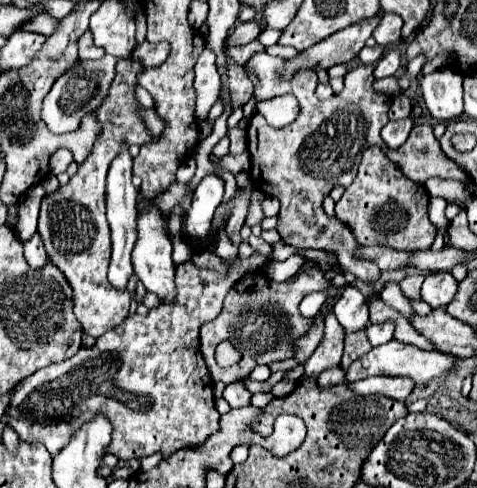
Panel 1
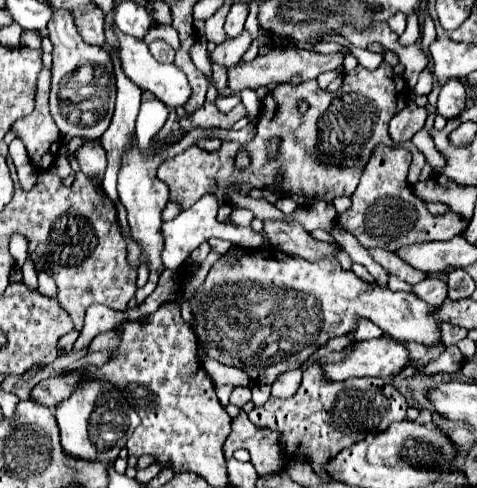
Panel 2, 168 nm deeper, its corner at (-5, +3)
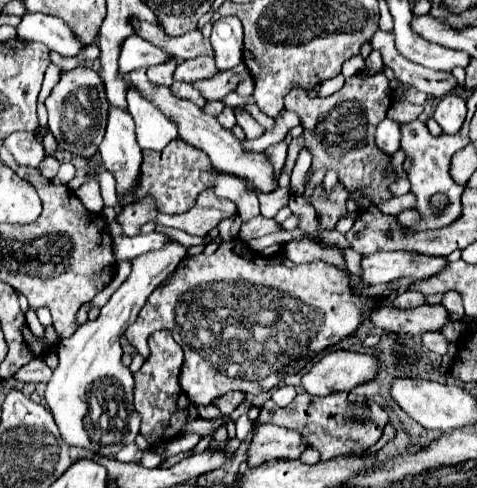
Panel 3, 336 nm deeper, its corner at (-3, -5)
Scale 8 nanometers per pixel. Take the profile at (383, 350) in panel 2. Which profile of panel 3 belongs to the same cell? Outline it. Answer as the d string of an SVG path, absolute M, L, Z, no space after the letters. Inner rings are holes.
M334 350L324 354L304 376L302 388L312 396L328 396L352 390L364 380L372 380L378 372L378 360L368 354Z

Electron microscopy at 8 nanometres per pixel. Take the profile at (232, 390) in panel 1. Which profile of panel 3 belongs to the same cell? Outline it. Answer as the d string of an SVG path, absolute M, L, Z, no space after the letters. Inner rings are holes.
M228 392L228 394L220 396L220 398L214 402L214 406L216 406L222 414L230 414L236 406L240 406L240 404L244 402L244 398L246 398L246 394L240 394L240 392Z

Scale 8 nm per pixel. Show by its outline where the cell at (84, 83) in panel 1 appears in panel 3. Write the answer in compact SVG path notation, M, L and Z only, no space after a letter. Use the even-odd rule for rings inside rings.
M74 68L70 72L62 72L60 82L54 86L52 94L46 100L48 128L52 130L62 150L80 154L82 158L92 158L98 152L100 140L104 138L108 108L110 104L106 100L100 76L90 68Z

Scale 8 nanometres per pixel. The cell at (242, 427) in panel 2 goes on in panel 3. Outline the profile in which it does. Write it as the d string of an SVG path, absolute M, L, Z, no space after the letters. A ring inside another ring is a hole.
M260 424L254 428L254 440L250 442L248 467L256 468L264 460L296 460L306 448L308 442L296 430L288 430L274 424Z

